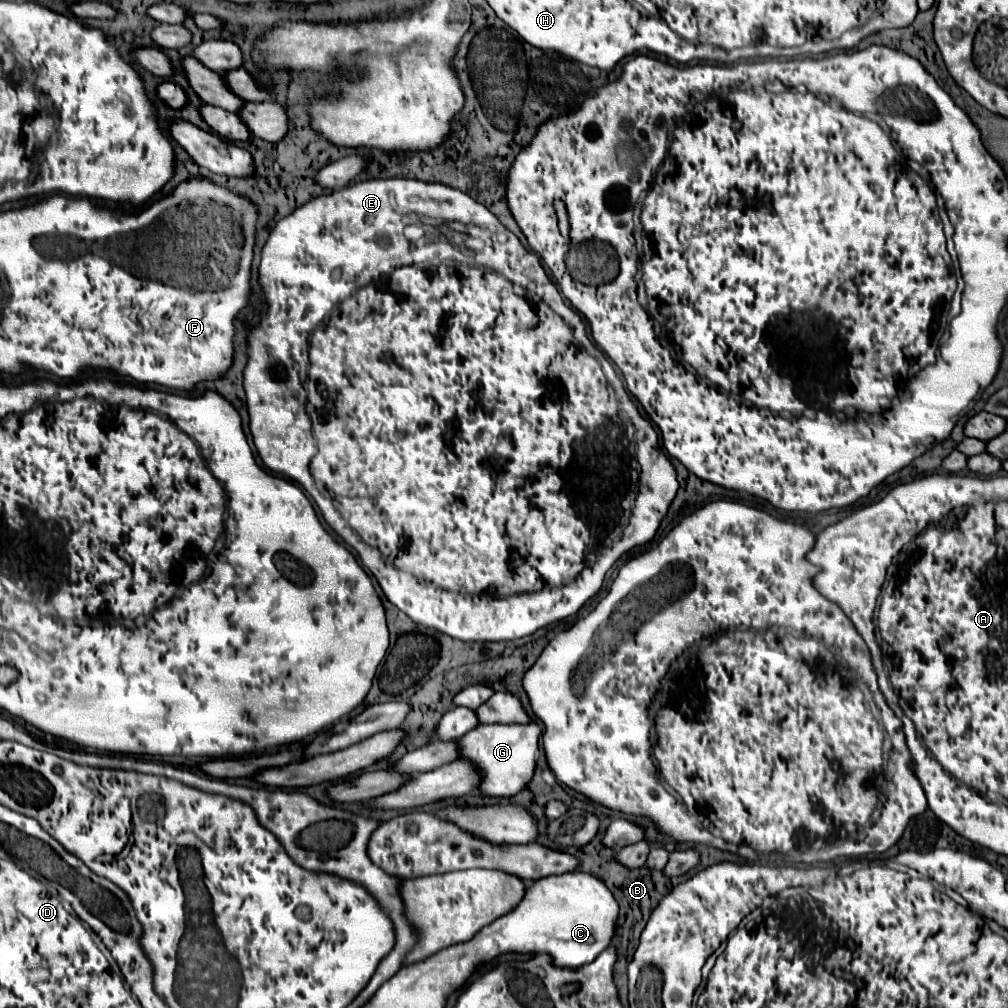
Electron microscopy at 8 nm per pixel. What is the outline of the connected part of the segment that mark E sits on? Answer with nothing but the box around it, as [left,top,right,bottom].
[244,178,678,642]

